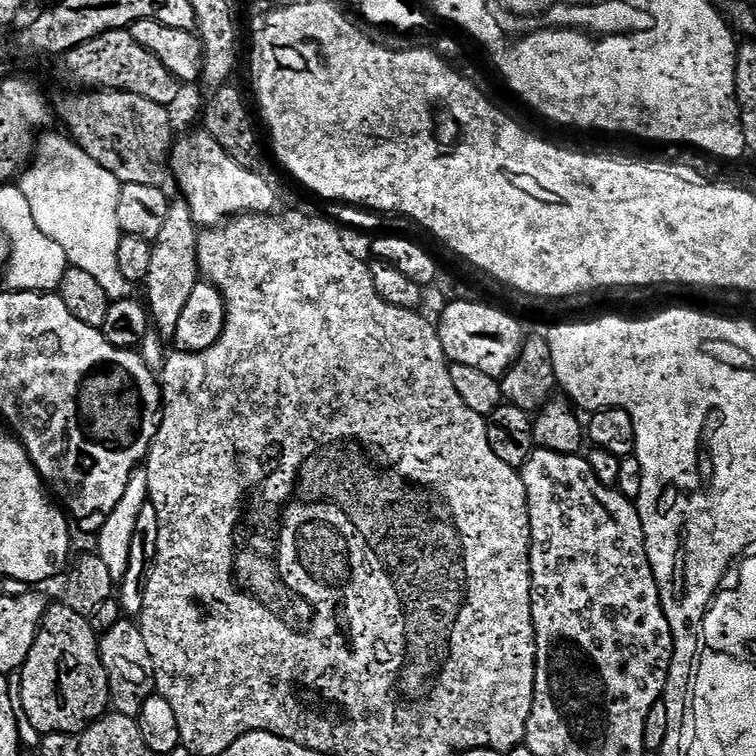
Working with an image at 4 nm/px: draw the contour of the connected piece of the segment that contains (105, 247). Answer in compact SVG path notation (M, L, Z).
M67 135L39 137L34 148L35 159L29 163L19 177L18 186L22 194L26 194L26 202L30 202L30 210L34 213L34 222L38 222L38 230L46 234L46 238L58 242L62 250L66 250L66 258L71 267L86 270L106 290L109 301L127 300L133 295L134 285L122 278L122 270L118 270L118 242L122 235L118 226L118 194L121 182L110 174L90 154L76 145Z

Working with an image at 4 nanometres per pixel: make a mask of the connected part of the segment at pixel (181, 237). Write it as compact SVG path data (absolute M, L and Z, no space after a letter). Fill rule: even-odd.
M176 198L168 205L166 222L159 232L158 238L152 241L150 254L150 274L146 274L142 291L148 295L146 307L151 327L155 335L165 342L172 342L178 321L185 311L186 302L193 293L196 284L201 283L200 267L198 266L198 225L190 214L190 206L183 198Z

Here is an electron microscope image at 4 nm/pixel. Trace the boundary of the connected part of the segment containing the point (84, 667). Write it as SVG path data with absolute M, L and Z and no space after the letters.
M57 602L57 604L53 603L51 607L49 607L48 611L44 614L44 621L40 623L40 632L36 635L36 641L34 642L34 646L30 650L30 654L26 658L26 662L24 663L24 667L20 669L18 673L18 679L20 679L20 692L18 688L18 708L19 711L22 713L23 719L26 721L28 719L28 724L32 728L37 728L38 731L40 731L40 734L47 734L50 732L71 732L73 734L80 734L83 733L85 728L88 728L91 726L91 724L95 724L97 720L100 719L101 716L105 715L109 711L110 708L110 697L108 695L108 679L106 678L106 670L102 666L102 662L100 661L100 645L98 643L98 633L92 629L92 621L89 619L89 617L83 616L82 614L78 614L74 610L70 610L70 606L68 604L65 604L63 602Z

